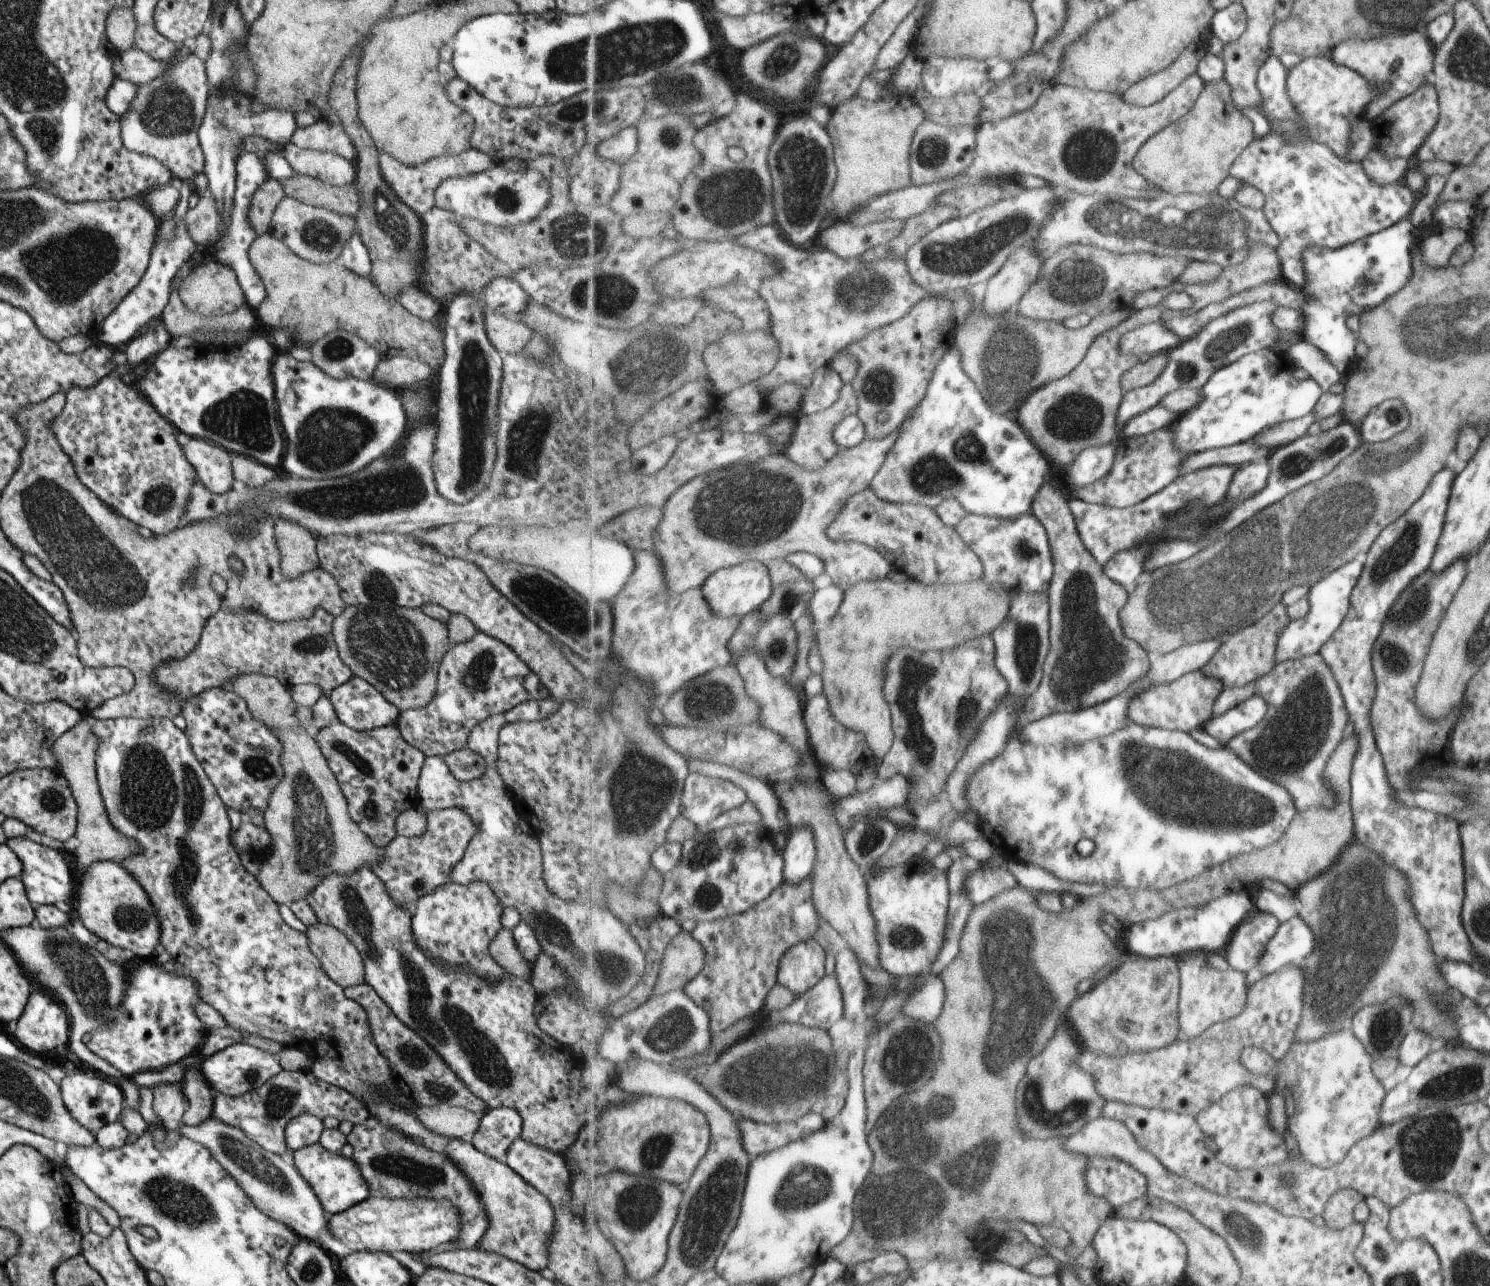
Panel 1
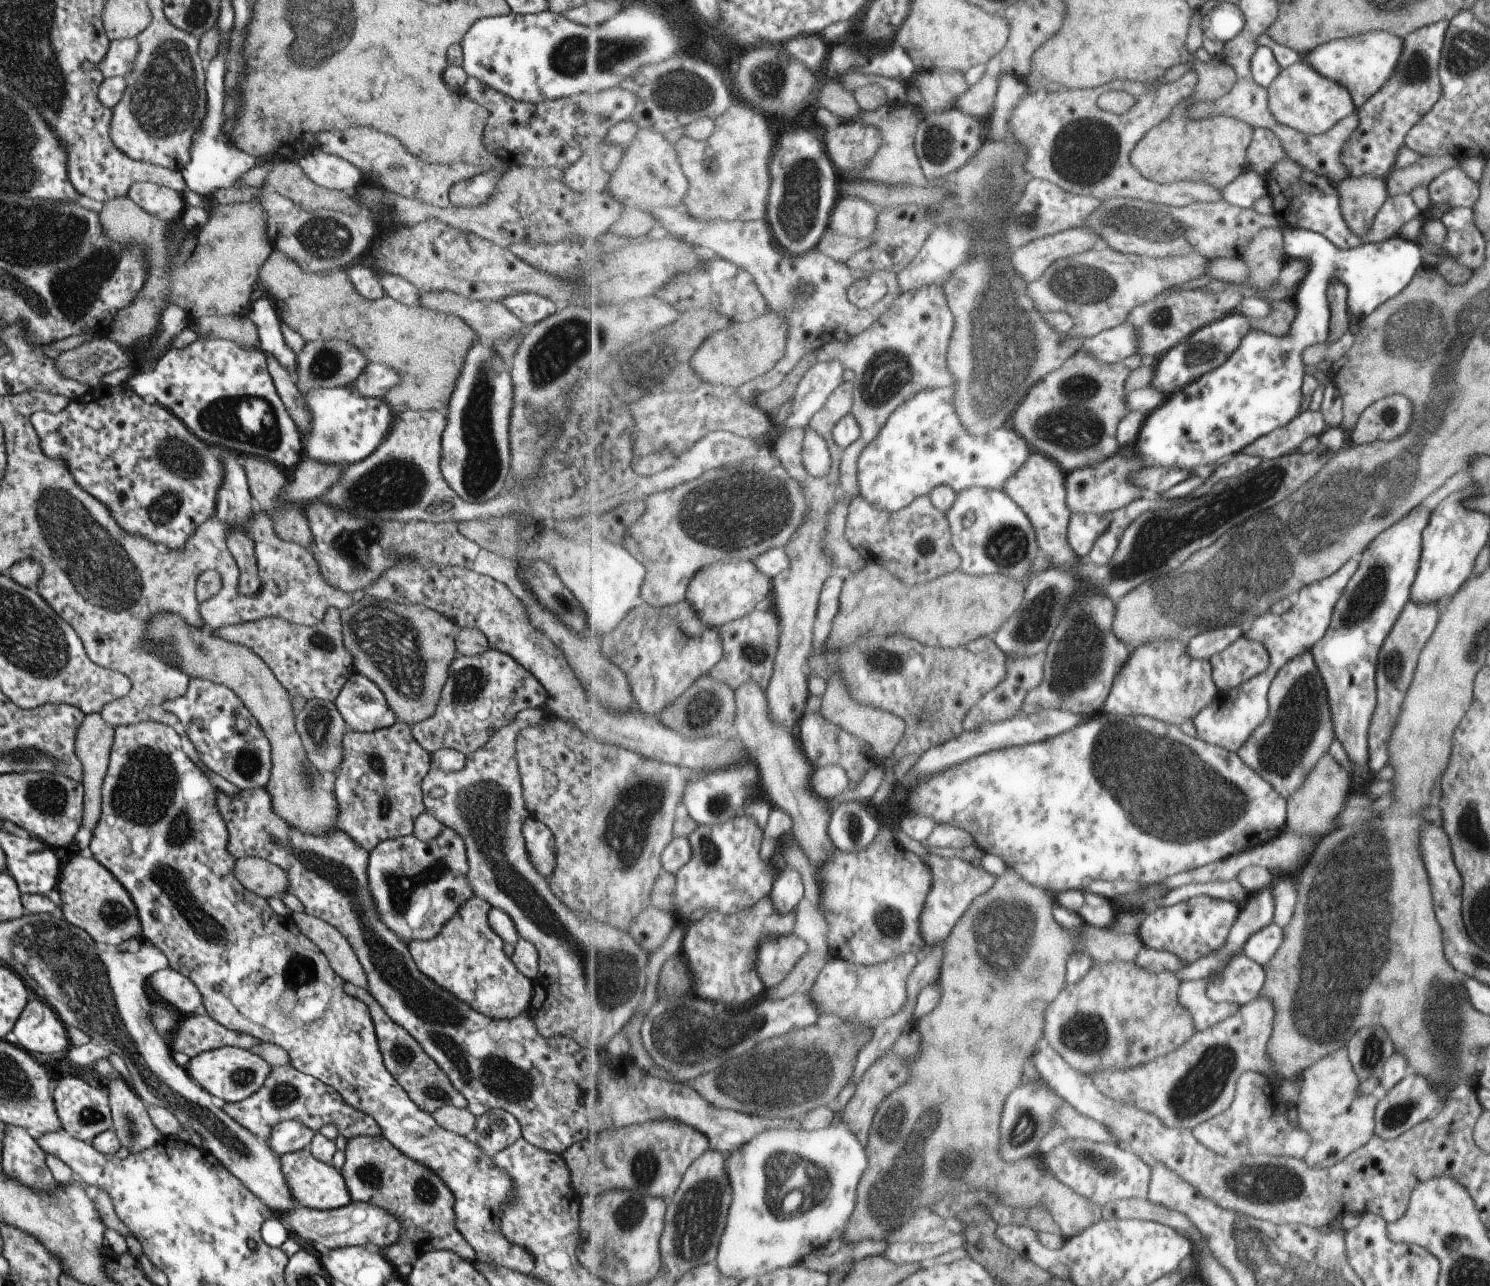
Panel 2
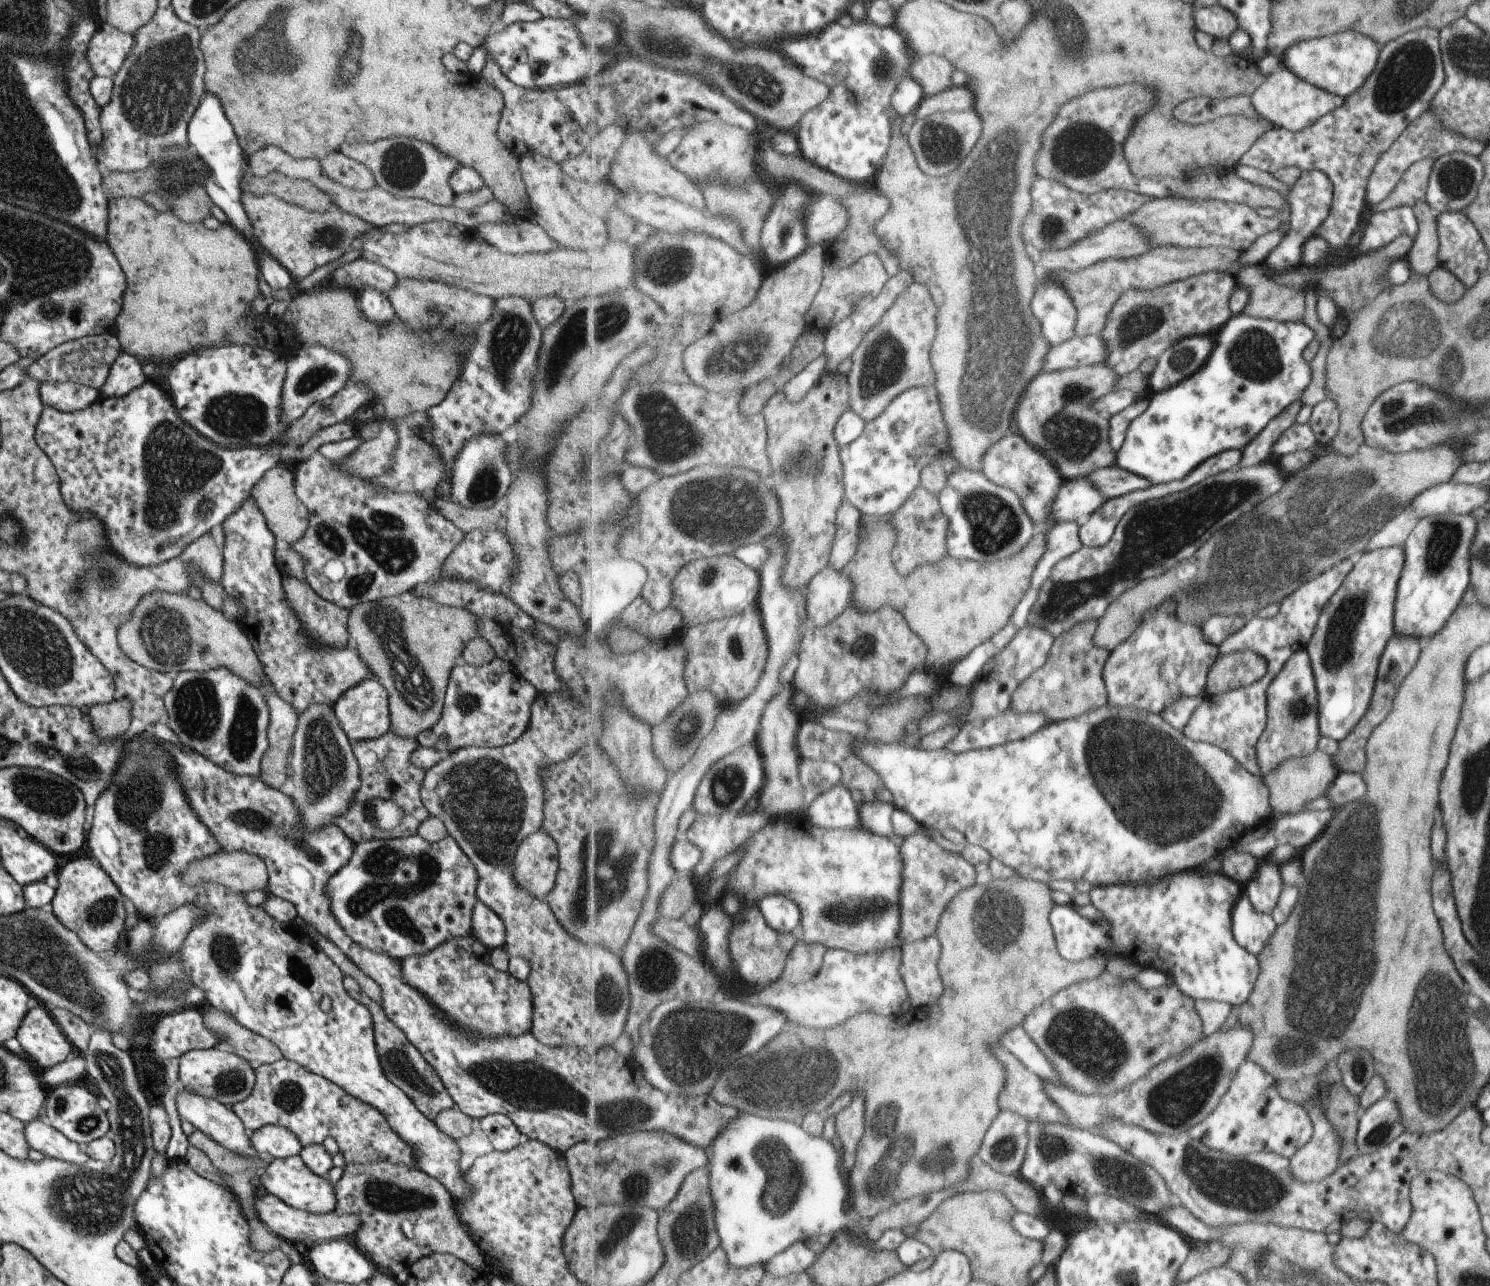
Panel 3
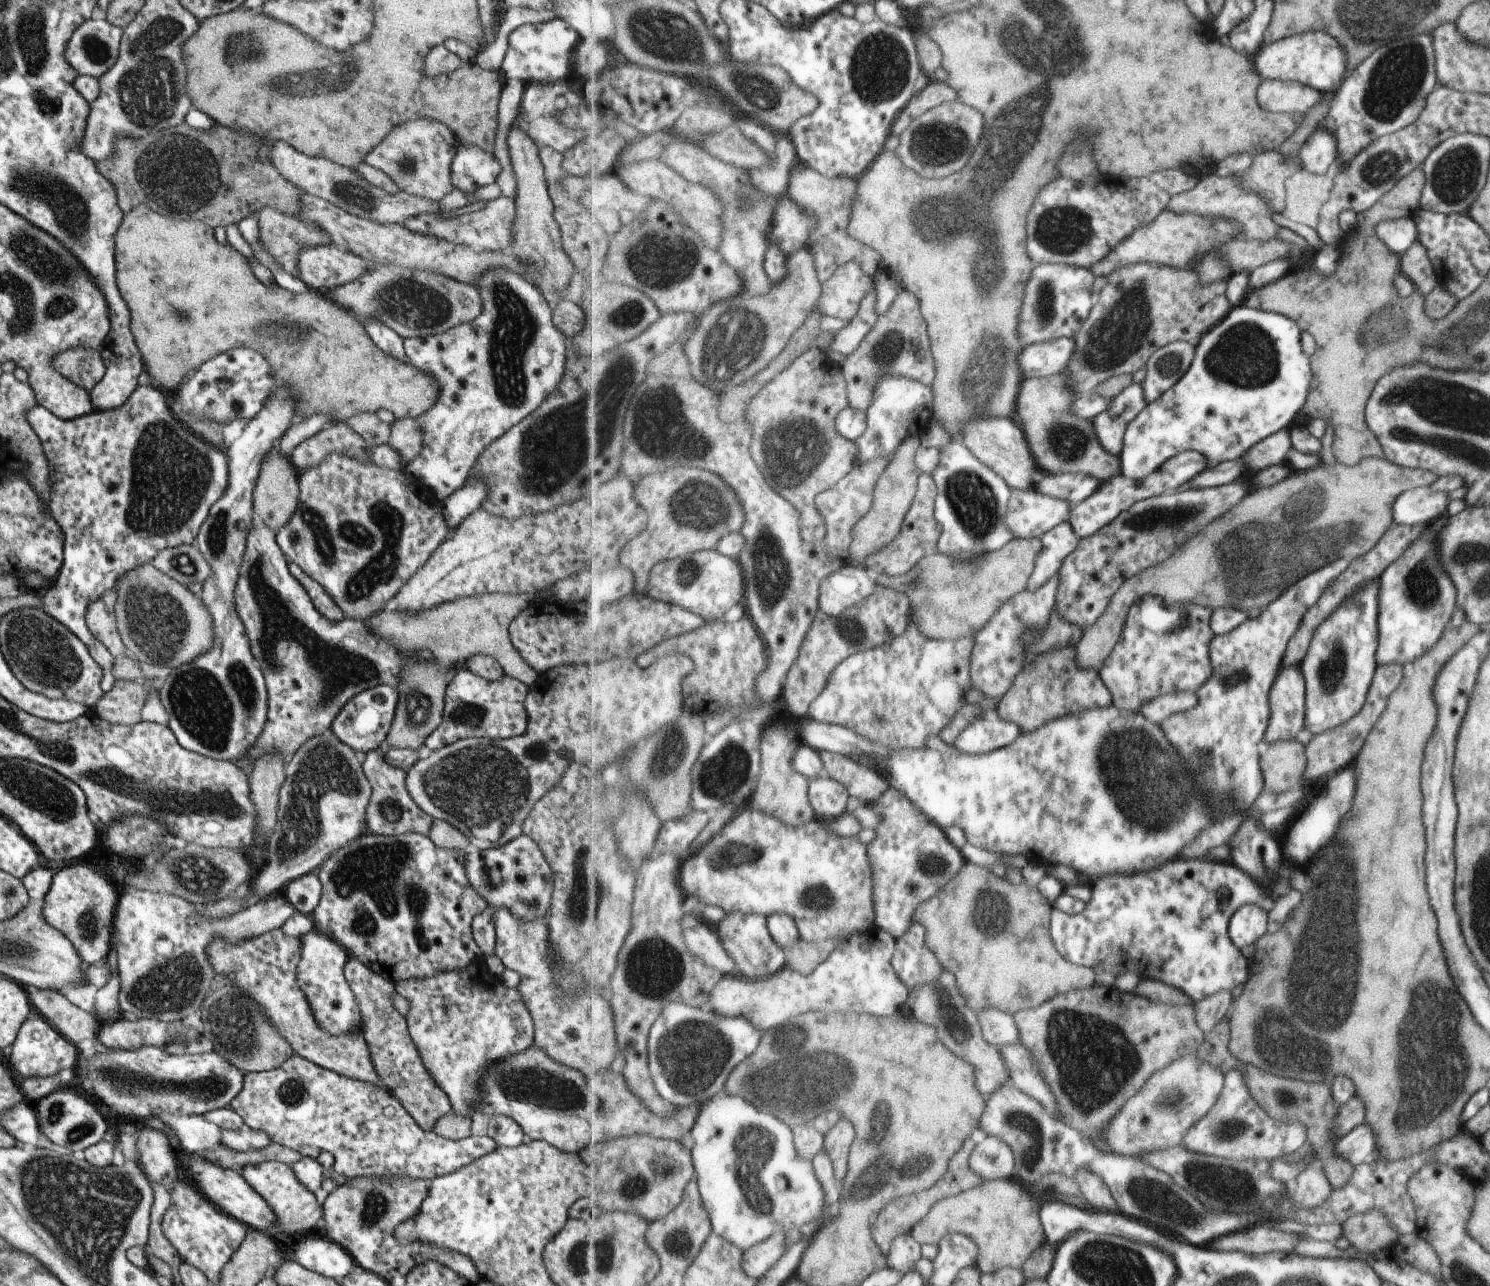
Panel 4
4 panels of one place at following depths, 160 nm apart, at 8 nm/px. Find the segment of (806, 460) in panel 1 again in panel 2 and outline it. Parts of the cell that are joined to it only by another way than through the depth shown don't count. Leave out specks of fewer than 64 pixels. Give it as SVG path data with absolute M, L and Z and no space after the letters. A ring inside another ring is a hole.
M845 381L826 400L819 412L811 419L807 428L795 427L783 431L773 443L770 453L777 457L788 473L802 484L808 502L808 511L802 525L791 537L791 542L786 544L786 553L789 555L789 568L779 571L775 578L771 578L772 590L775 594L773 604L776 615L780 620L781 636L780 647L775 661L775 668L765 689L769 708L769 716L776 725L786 729L797 729L800 720L807 711L807 698L809 688L807 680L810 675L808 658L813 650L813 622L818 616L818 604L822 594L823 585L833 573L837 573L834 560L828 555L826 549L826 534L830 522L830 512L838 502L841 490L843 449L834 439L834 428L838 422L854 408L854 381ZM815 429L826 441L832 456L832 469L825 478L812 477L804 465L803 449L807 430Z

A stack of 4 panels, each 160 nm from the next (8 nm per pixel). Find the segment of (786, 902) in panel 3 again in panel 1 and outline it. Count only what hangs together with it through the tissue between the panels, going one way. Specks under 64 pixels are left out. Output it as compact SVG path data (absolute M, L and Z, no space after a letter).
M803 827L792 830L788 836L786 847L782 851L786 860L784 868L785 885L798 885L805 879L811 878L816 861L816 842L814 841L813 833L809 829Z

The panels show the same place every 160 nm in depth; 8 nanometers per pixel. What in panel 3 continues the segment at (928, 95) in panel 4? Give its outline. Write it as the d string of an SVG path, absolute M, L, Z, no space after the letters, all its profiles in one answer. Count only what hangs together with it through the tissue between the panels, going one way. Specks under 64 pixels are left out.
M965 85L953 86L935 96L926 96L914 112L915 121L925 119L936 112L971 109L974 106L974 100L973 91L966 88Z

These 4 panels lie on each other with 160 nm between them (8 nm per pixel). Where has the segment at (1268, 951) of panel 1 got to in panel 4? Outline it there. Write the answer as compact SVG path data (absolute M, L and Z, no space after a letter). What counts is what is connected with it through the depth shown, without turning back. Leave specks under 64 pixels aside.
M1243 905L1231 917L1230 939L1239 948L1251 946L1266 932L1266 912L1256 905Z

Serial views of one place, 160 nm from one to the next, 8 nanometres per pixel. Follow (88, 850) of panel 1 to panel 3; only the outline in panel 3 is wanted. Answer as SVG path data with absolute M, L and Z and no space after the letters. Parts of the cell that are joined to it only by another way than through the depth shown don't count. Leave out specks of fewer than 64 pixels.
M127 697L114 698L102 705L87 708L94 733L102 739L121 737L132 718L131 703Z

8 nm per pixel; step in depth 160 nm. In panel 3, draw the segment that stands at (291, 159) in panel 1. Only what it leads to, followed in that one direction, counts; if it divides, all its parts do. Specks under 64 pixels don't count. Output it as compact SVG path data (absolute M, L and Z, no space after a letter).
M337 151L317 160L322 173L331 180L352 189L370 189L376 186L374 174L360 162Z

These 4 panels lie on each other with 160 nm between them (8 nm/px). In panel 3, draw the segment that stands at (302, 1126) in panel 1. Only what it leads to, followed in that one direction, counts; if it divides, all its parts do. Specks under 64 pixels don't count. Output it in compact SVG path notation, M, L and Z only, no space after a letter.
M263 1125L249 1135L250 1145L256 1154L269 1154L273 1159L292 1157L301 1150L296 1136L277 1125Z

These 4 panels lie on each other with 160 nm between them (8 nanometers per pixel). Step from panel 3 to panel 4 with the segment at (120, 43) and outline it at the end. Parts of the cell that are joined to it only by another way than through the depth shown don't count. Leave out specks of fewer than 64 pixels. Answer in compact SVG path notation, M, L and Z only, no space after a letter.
M89 17L71 33L63 60L77 75L97 78L115 62L121 35L121 26Z

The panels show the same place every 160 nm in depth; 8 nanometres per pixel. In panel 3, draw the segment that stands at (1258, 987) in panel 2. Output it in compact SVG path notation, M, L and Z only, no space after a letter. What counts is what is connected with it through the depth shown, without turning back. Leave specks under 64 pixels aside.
M1209 870L1179 871L1154 882L1155 884L1093 886L1089 892L1092 904L1103 914L1103 918L1098 921L1090 922L1079 916L1071 905L1056 904L1050 914L1050 921L1055 928L1059 952L1063 958L1071 962L1089 959L1099 965L1115 957L1125 958L1145 969L1153 967L1167 973L1188 997L1195 1000L1225 1001L1241 1008L1251 996L1259 968L1257 956L1241 946L1234 937L1233 911L1238 898L1244 893L1244 885L1226 873Z

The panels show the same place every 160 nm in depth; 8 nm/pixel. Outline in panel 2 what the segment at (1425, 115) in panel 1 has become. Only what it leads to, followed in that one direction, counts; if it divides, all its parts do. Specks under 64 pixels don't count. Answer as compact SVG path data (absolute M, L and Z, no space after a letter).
M1436 21L1405 35L1401 39L1402 52L1394 64L1391 78L1365 103L1354 107L1353 112L1358 118L1356 130L1347 138L1340 154L1340 162L1348 170L1345 179L1385 178L1393 168L1398 148L1405 143L1408 130L1441 98L1438 66L1448 26L1447 21Z

